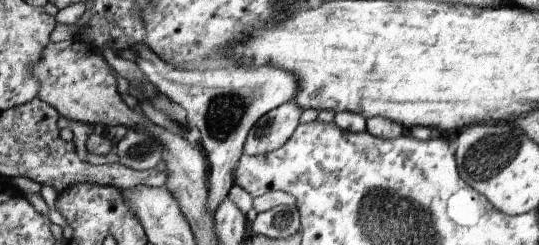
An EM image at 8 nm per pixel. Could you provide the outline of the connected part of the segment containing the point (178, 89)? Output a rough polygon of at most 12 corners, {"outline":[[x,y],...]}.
{"outline":[[132,47],[201,131],[214,214],[255,122],[299,90],[275,66],[182,70]]}

